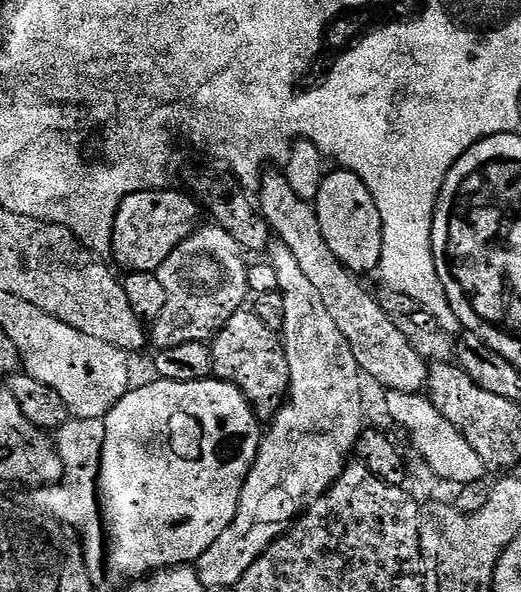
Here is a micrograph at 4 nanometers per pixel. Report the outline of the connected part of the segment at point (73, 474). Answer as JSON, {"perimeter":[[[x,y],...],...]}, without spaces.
{"perimeter":[[[71,418],[54,431],[55,451],[63,464],[62,479],[36,489],[34,505],[44,514],[63,523],[77,535],[83,553],[91,564],[102,563],[105,558],[105,531],[99,500],[99,469],[101,452],[105,444],[105,424],[102,418]]]}

